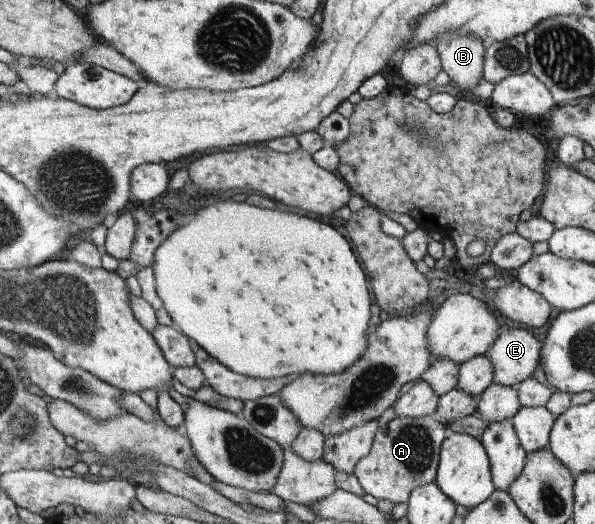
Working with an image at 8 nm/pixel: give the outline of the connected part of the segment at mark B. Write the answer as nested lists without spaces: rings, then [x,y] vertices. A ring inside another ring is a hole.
[[[442,34],[431,45],[438,50],[444,72],[464,92],[475,88],[484,79],[487,42],[476,36]]]

